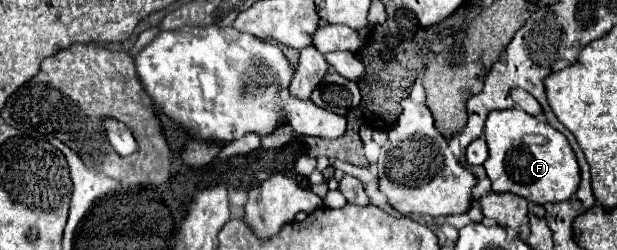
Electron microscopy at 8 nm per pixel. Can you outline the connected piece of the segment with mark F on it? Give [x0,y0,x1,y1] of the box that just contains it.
[483,106,579,204]

